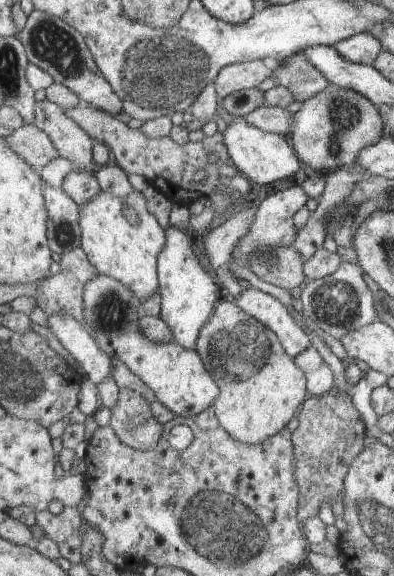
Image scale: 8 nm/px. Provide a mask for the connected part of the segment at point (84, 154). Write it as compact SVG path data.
M44 99L36 103L35 116L36 126L51 137L59 157L73 163L73 171L96 172L98 166L94 161L94 147L97 141L65 113L65 108Z

